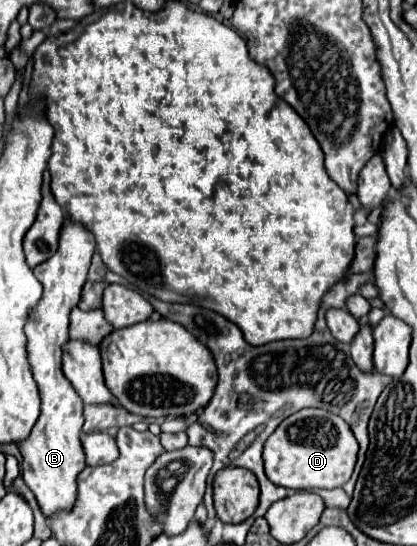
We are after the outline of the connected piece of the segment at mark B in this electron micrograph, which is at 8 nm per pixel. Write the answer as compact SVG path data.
M66 217L56 255L32 269L36 279L44 287L44 295L38 307L34 309L34 319L30 319L30 323L26 325L26 335L28 335L30 365L40 389L42 407L40 407L40 417L32 427L30 435L18 441L16 445L22 453L24 483L36 495L38 505L46 517L50 517L54 511L70 509L74 505L76 477L78 477L78 471L86 467L84 451L80 443L82 423L84 423L82 399L78 399L78 393L74 391L74 387L70 387L70 381L62 373L62 353L64 353L64 345L70 341L68 317L70 317L70 311L80 301L80 293L86 283L94 247L96 247L94 237L90 237L90 233L82 225L70 223Z

